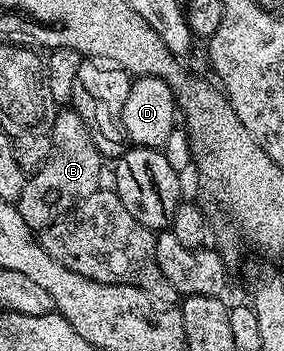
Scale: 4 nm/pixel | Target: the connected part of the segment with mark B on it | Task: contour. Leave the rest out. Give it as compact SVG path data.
M73 110L59 111L48 139L54 143L54 153L38 173L31 175L24 186L24 194L16 201L20 218L31 230L52 226L59 218L69 214L76 198L91 196L99 191L102 180L104 157L98 153L92 142L86 123Z

